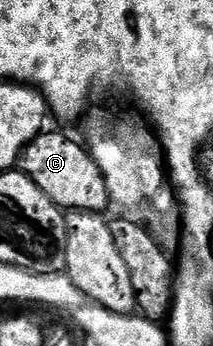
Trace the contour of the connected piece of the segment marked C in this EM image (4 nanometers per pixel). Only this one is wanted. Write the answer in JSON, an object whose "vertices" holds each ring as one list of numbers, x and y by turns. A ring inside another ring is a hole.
{"vertices":[[43,130,22,151,20,170,58,207,66,211,105,212,111,206,108,185,89,150,58,131]]}

